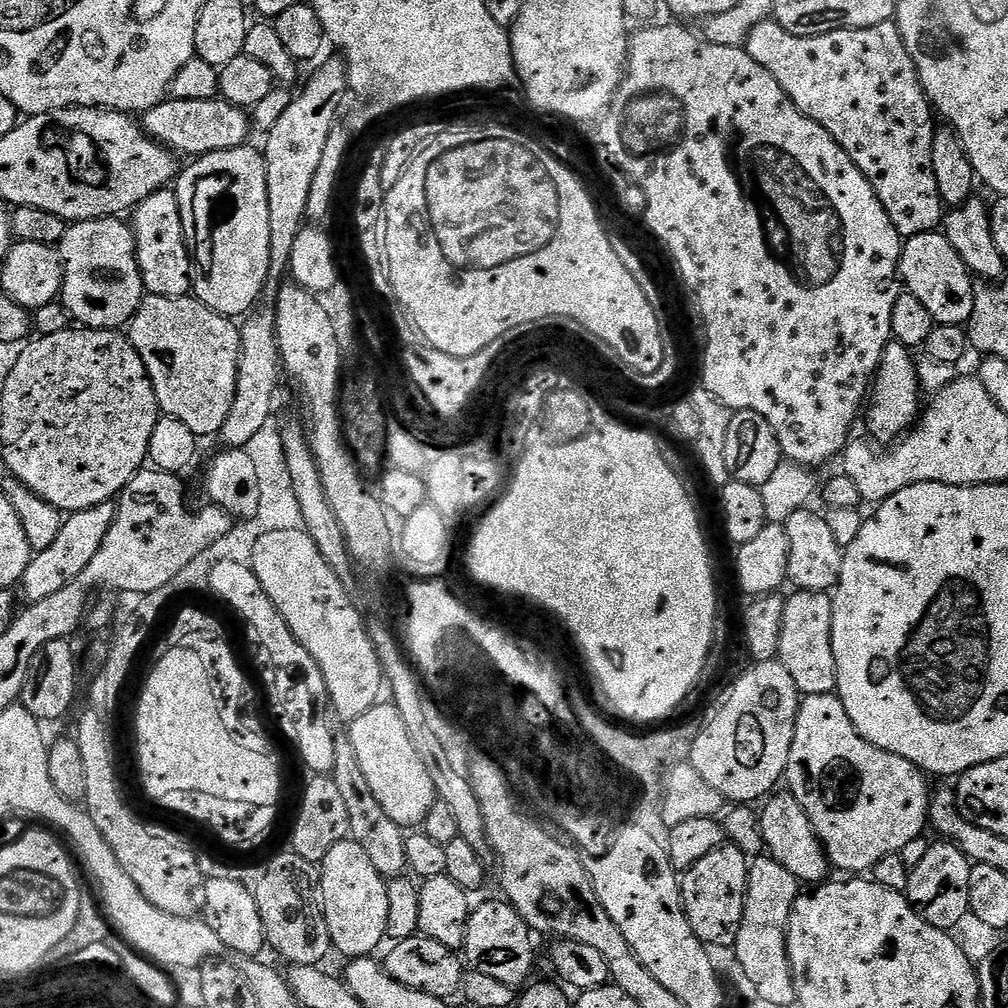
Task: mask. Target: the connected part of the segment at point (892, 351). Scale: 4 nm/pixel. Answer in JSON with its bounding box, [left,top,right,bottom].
[866,343,922,446]

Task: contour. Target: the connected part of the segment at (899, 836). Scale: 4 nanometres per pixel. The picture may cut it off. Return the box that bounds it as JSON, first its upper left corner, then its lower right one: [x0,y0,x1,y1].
[784,694,929,874]

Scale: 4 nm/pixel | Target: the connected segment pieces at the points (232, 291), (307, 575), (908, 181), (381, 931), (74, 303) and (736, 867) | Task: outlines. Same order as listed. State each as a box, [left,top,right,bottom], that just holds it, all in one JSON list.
[[174,146,270,318],[250,528,384,722],[746,22,942,237],[318,839,390,958],[58,216,146,330],[679,842,749,949]]

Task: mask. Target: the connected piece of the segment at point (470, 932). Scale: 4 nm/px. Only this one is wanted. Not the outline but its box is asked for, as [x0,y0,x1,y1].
[462,900,536,986]

